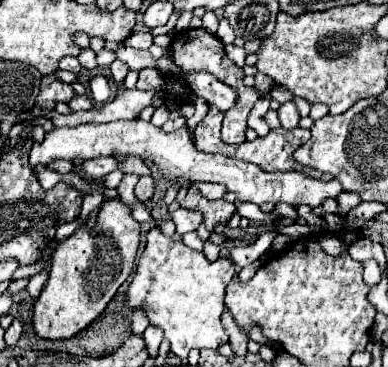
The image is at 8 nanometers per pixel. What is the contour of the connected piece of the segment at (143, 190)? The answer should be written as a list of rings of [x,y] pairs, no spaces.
[[[140,176],[134,192],[136,192],[136,196],[138,196],[142,202],[146,202],[146,200],[150,200],[150,196],[153,196],[154,189],[155,183],[152,176]]]

